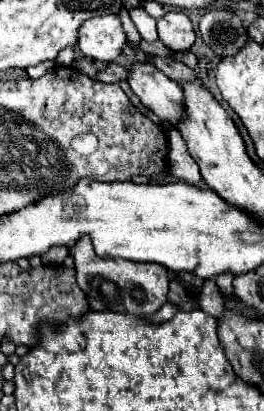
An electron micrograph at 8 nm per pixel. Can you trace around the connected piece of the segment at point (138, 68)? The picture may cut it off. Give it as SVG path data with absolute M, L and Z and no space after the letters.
M135 62L129 66L127 82L139 102L157 114L159 120L173 124L181 116L181 88L161 70L145 62Z

